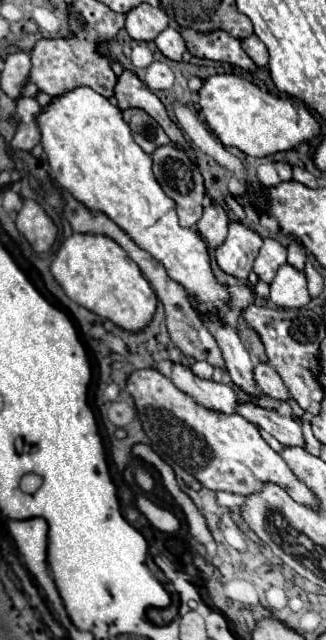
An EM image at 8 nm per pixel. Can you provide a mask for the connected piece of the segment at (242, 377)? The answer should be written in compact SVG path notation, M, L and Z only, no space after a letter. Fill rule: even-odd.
M205 320L205 324L213 332L219 348L223 350L229 380L237 388L241 388L251 400L259 400L261 390L257 388L257 380L253 380L253 362L249 358L249 352L243 346L243 342L239 340L235 328L221 326L217 320L211 320L211 322Z

